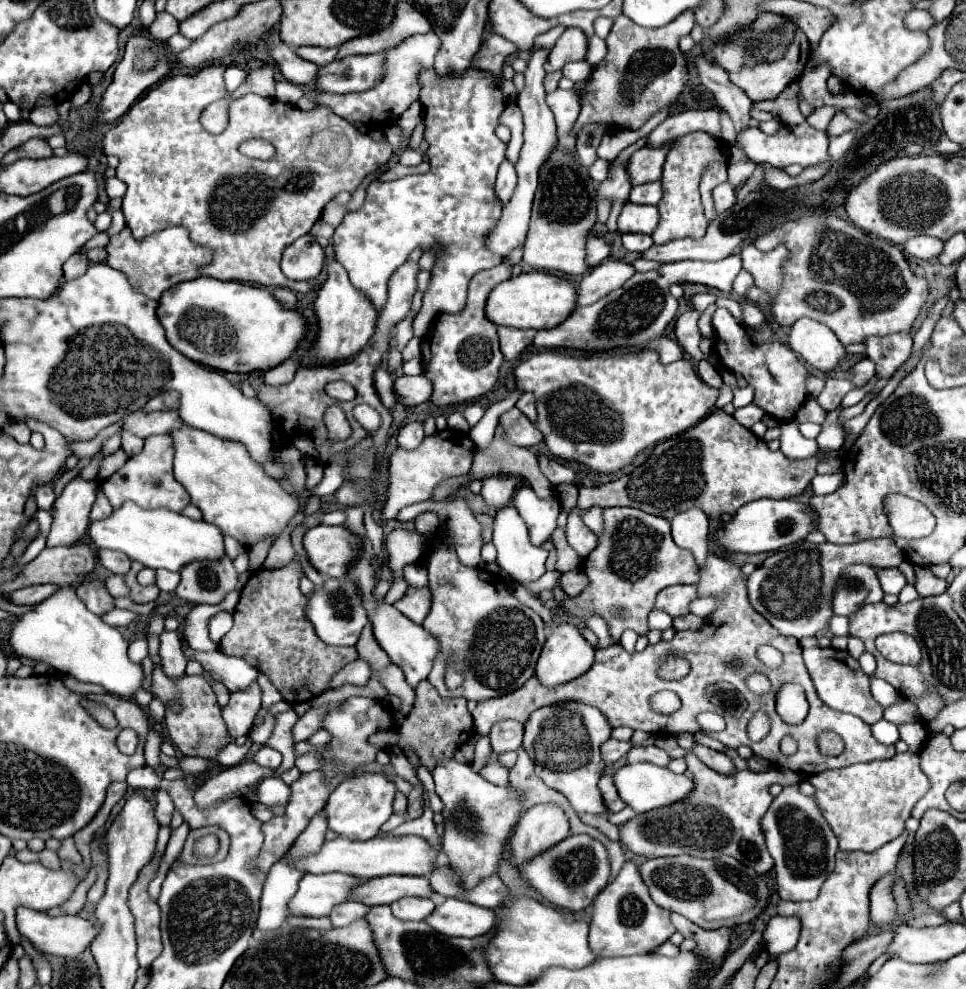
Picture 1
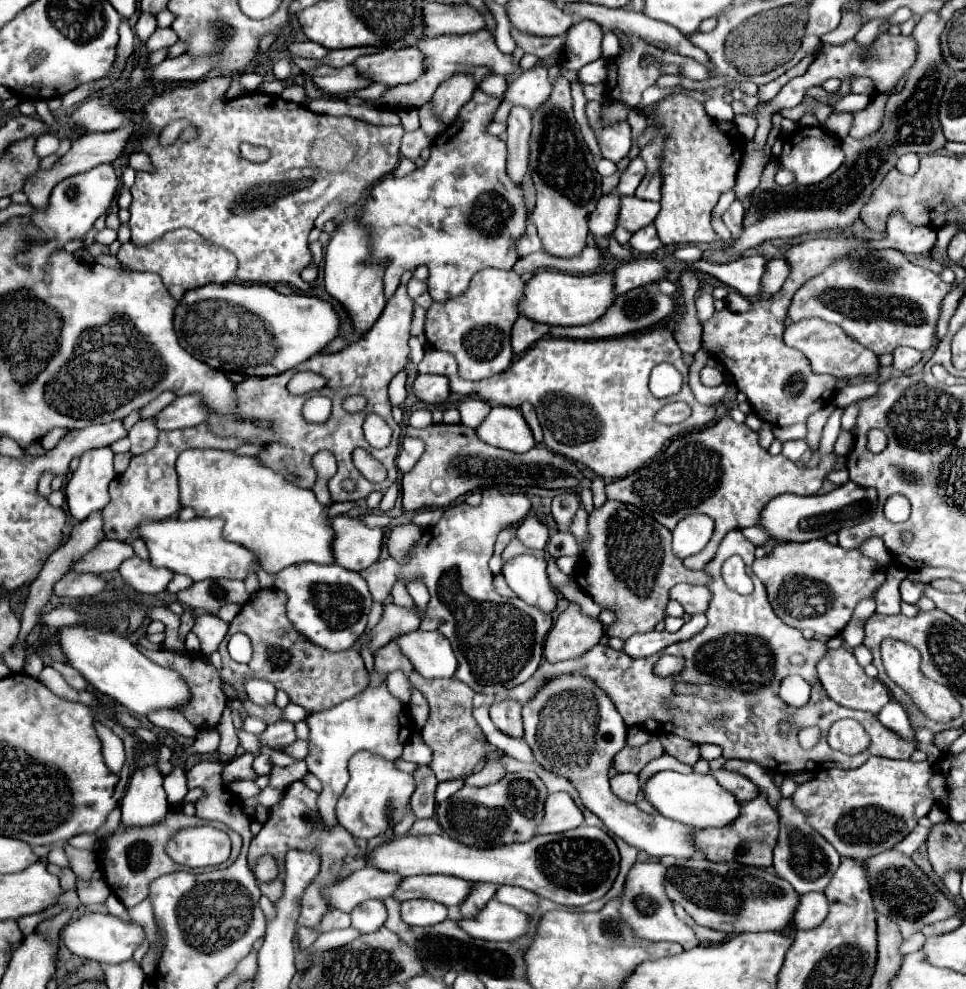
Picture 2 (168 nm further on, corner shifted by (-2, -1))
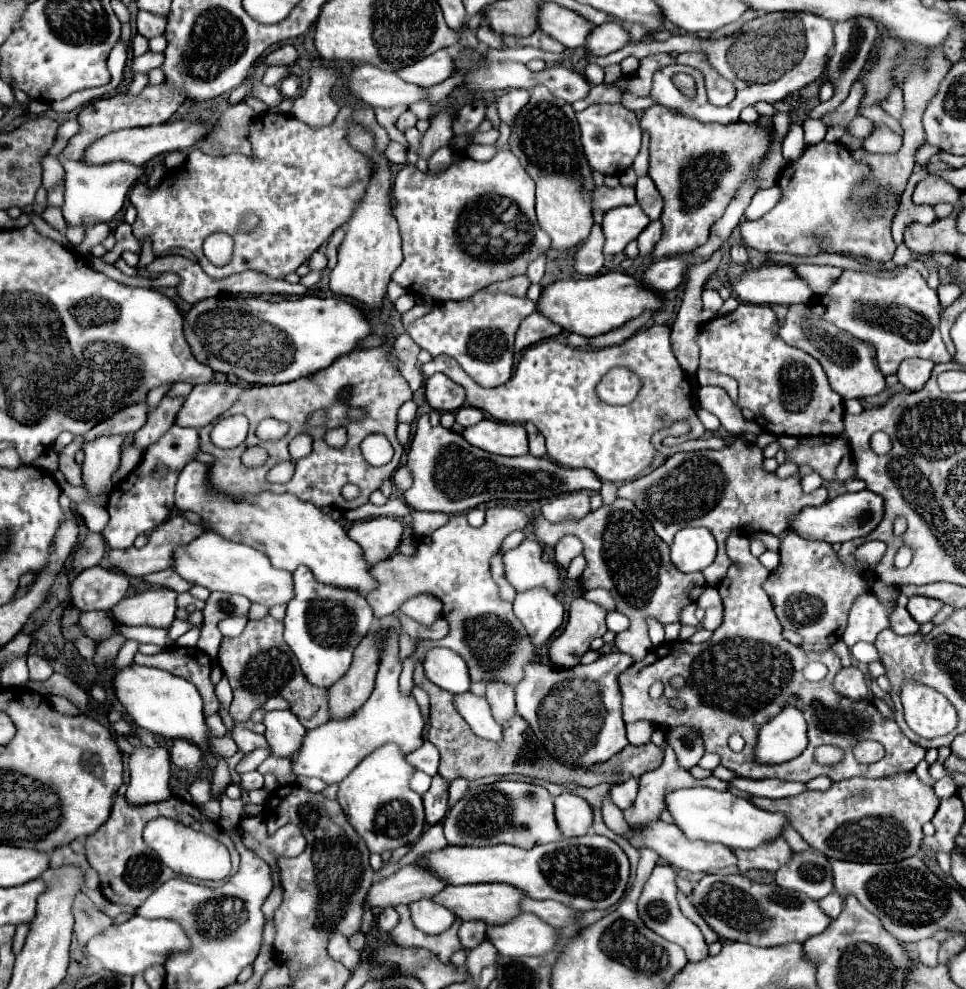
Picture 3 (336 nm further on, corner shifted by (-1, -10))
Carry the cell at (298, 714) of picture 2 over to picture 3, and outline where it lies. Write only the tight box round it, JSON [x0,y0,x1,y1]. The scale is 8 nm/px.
[264,710,306,758]

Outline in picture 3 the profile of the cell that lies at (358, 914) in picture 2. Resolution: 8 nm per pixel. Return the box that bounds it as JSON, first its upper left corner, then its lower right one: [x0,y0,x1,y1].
[378,906,398,932]

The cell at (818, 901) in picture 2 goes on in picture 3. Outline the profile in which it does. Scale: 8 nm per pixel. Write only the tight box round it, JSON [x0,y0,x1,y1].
[820,892,844,918]

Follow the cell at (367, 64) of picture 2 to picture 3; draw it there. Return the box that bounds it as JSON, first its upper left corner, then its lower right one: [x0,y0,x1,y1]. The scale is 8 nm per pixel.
[400,50,456,86]

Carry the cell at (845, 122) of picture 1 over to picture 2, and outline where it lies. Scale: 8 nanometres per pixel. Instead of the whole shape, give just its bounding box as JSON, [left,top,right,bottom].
[849,93,887,139]

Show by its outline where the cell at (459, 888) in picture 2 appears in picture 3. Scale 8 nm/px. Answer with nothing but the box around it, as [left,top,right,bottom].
[434,882,526,926]

